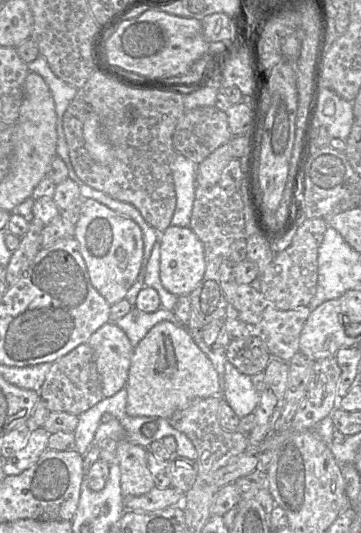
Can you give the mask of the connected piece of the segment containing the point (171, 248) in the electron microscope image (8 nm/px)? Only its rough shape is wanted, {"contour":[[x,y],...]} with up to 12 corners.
{"contour":[[189,227],[161,233],[160,281],[176,296],[195,290],[205,250]]}

